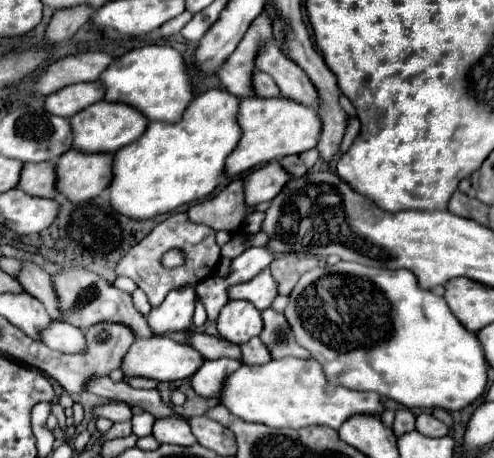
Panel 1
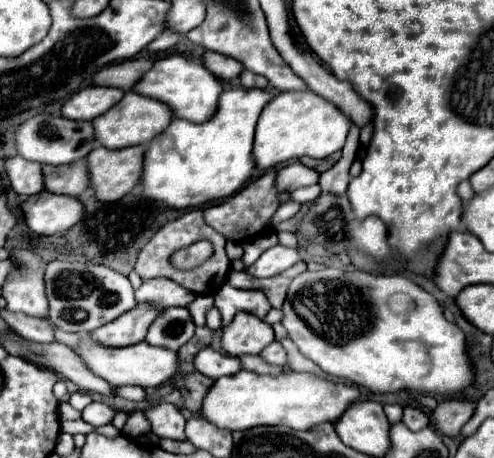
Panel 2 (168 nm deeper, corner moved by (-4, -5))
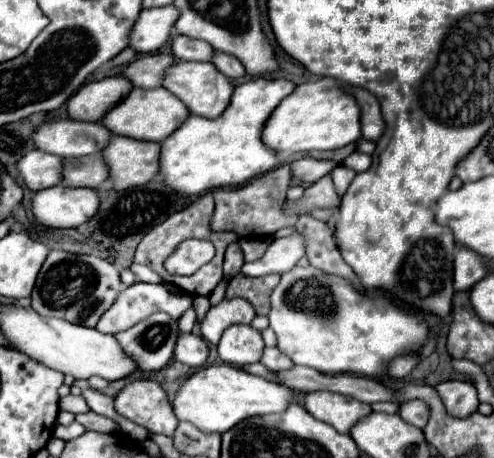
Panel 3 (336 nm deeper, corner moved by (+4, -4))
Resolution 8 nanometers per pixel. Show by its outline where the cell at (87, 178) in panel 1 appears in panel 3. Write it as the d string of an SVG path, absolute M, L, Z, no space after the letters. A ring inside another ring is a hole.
M114 136L102 154L116 190L148 184L158 176L160 144L156 142Z

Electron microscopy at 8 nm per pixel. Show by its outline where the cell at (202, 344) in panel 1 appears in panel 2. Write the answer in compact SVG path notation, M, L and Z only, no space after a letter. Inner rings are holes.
M242 355L242 357L238 357L238 359L240 359L240 363L242 363L242 369L254 371L254 373L272 373L272 375L278 375L280 371L286 369L286 367L268 365L268 363L264 363L258 355Z

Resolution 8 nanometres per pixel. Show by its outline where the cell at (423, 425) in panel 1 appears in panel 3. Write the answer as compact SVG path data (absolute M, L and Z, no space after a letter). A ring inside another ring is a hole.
M450 380L450 382L440 382L436 386L448 414L456 418L466 418L472 412L478 410L478 396L476 388L472 382L462 382L462 380Z

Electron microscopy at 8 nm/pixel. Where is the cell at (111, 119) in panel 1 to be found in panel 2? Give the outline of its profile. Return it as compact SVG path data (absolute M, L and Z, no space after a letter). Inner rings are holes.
M128 91L120 103L110 107L104 115L98 115L92 121L92 127L96 131L98 145L108 147L108 149L124 149L124 147L134 147L134 145L146 145L170 125L170 119L172 119L172 111L164 103Z

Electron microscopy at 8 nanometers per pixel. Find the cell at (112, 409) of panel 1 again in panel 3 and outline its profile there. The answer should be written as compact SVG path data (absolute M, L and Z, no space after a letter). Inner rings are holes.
M68 394L64 398L60 398L60 410L64 412L72 412L72 414L82 414L82 412L88 412L88 404L84 402L82 396L74 396L74 394Z

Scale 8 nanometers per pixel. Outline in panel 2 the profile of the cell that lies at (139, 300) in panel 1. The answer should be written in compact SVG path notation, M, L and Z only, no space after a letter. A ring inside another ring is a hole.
M150 279L144 281L142 287L136 291L138 303L154 303L156 307L170 307L170 305L188 305L196 295L182 289L170 279Z

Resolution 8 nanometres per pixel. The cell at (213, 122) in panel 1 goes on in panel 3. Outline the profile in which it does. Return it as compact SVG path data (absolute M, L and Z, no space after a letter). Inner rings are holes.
M256 78L236 86L226 112L214 120L190 116L160 142L160 176L182 196L200 196L214 188L240 186L280 166L278 154L262 142L262 128L274 108L296 88L286 78Z

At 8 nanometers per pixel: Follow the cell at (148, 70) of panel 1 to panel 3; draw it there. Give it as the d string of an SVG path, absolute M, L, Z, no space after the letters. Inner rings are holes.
M180 62L170 66L170 70L166 70L164 88L170 90L174 96L178 96L192 114L204 118L218 118L230 104L234 84L230 78L218 72L212 62Z

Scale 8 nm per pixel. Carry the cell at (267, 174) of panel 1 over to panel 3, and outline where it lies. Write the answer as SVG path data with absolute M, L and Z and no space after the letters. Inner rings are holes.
M302 158L292 164L294 180L304 182L318 182L320 178L328 176L336 168L336 162L332 160L314 160L314 158Z

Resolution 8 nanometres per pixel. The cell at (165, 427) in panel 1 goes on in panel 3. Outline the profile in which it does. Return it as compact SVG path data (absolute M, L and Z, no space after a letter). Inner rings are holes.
M132 380L114 398L120 416L144 426L152 434L172 436L178 420L172 412L166 392L156 380Z

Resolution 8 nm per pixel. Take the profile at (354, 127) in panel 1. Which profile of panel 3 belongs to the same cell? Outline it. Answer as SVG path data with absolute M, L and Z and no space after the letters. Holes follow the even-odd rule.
M336 166L336 168L332 170L332 180L334 180L334 184L338 186L340 196L342 196L342 192L346 192L346 188L348 188L348 184L352 182L354 176L356 176L356 174L354 174L352 170L344 168L344 166Z

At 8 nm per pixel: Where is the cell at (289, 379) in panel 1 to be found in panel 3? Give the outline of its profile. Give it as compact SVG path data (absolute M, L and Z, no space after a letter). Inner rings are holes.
M216 364L216 366L202 366L194 370L186 380L182 380L182 384L176 390L172 410L178 420L186 420L202 432L224 434L244 418L284 412L292 402L296 400L290 388L268 382L260 376L248 374L230 364Z

